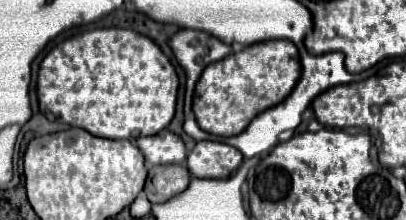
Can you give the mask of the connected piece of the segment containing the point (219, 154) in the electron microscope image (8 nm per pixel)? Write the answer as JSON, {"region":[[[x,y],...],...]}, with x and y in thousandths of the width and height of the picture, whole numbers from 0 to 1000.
{"region":[[[488,641],[463,705],[463,768],[493,814],[557,814],[601,732],[586,677],[537,641]]]}

